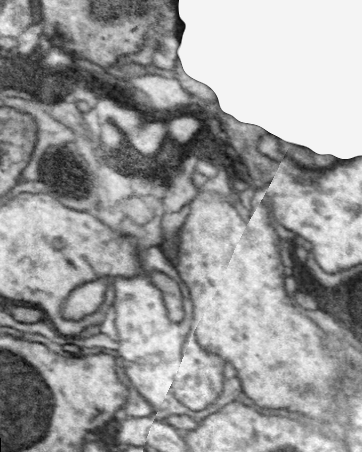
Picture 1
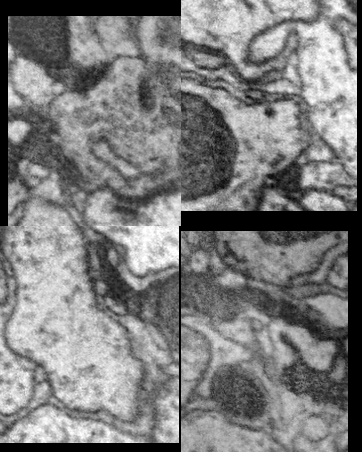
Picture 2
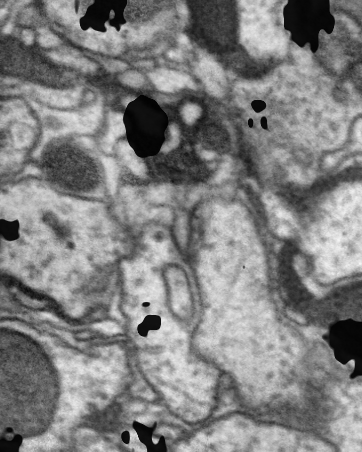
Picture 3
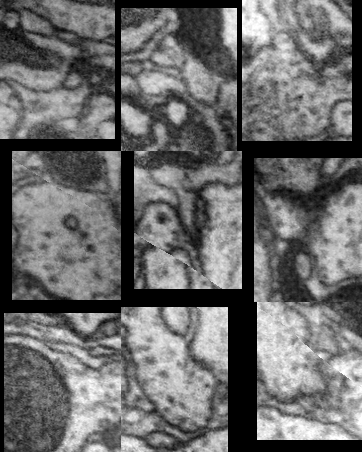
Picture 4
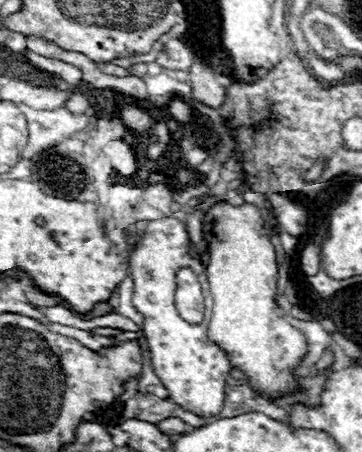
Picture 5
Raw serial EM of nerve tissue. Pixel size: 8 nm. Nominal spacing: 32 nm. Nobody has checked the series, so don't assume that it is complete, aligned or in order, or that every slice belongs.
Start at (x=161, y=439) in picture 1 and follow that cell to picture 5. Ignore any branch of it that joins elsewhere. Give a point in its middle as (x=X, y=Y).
(x=146, y=438)

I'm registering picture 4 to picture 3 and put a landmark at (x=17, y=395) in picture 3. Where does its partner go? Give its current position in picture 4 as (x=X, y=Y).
(x=29, y=412)

